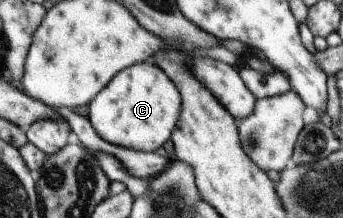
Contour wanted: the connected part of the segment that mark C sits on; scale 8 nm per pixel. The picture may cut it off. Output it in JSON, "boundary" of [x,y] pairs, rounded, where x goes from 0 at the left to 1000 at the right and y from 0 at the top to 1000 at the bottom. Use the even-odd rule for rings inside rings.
{"boundary":[[[411,289],[341,339],[259,486],[265,564],[306,647],[370,683],[458,697],[528,546],[534,445],[493,344],[452,289]]]}

